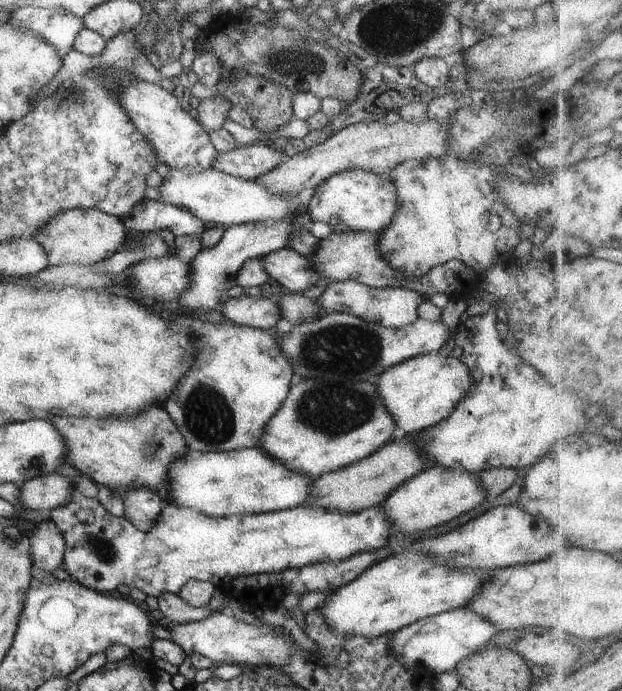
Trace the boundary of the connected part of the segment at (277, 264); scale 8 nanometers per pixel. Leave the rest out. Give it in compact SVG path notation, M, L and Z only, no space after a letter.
M284 247L259 258L270 277L275 278L291 293L302 294L303 290L314 286L321 276L315 271L311 261L305 256Z

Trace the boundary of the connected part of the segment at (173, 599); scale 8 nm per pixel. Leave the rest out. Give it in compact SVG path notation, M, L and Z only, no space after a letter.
M162 593L158 598L159 616L166 616L172 624L186 624L199 621L211 615L213 612L208 606L192 606L188 604L180 595L172 593Z

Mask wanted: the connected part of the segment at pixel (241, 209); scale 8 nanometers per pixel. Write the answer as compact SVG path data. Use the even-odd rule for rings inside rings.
M210 167L199 173L187 173L171 168L156 189L162 202L181 208L197 216L204 224L215 226L224 224L226 228L260 220L283 220L307 204L308 194L272 194L256 181L247 181Z

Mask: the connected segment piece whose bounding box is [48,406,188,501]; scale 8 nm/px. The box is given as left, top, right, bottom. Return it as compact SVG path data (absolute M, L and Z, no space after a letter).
M144 408L136 416L120 416L120 418L64 418L53 416L48 418L65 440L65 462L80 470L81 474L96 481L100 487L112 488L121 496L124 491L136 487L148 487L157 492L164 501L167 500L167 468L176 458L187 453L187 444L174 421L162 408Z

